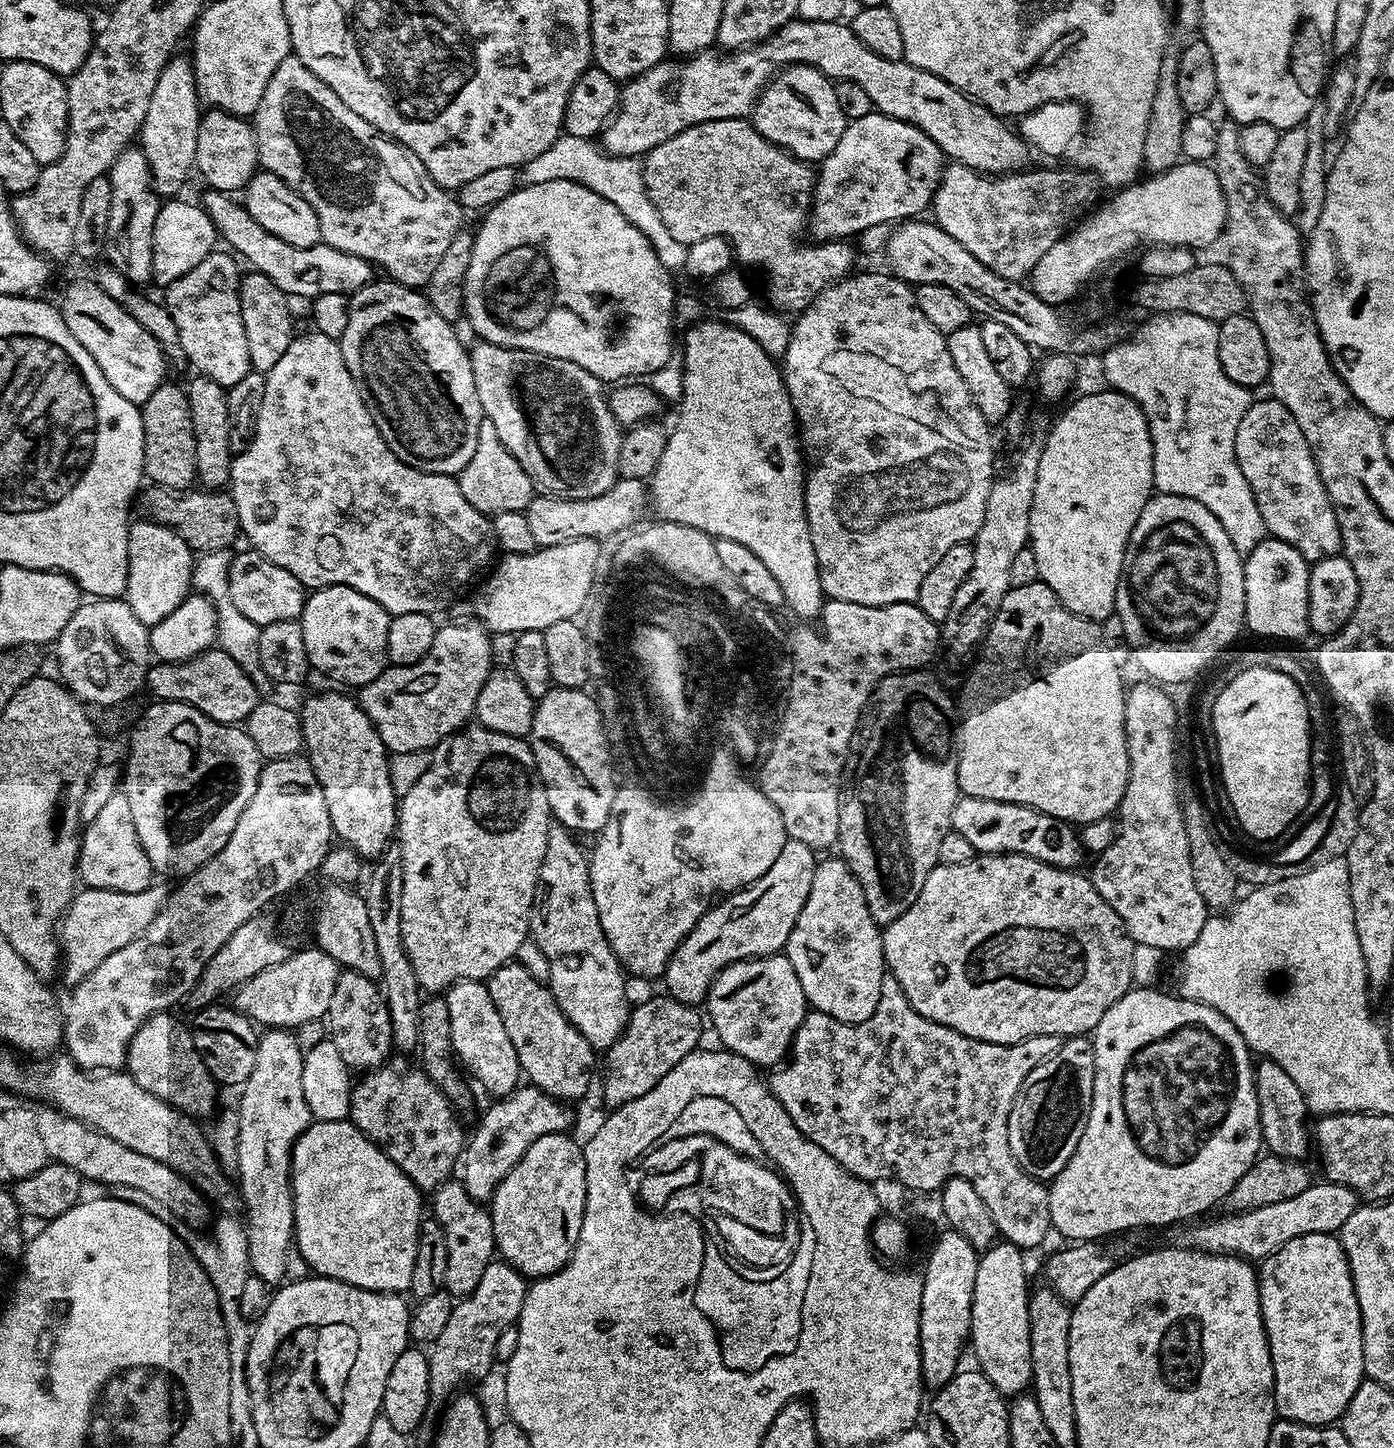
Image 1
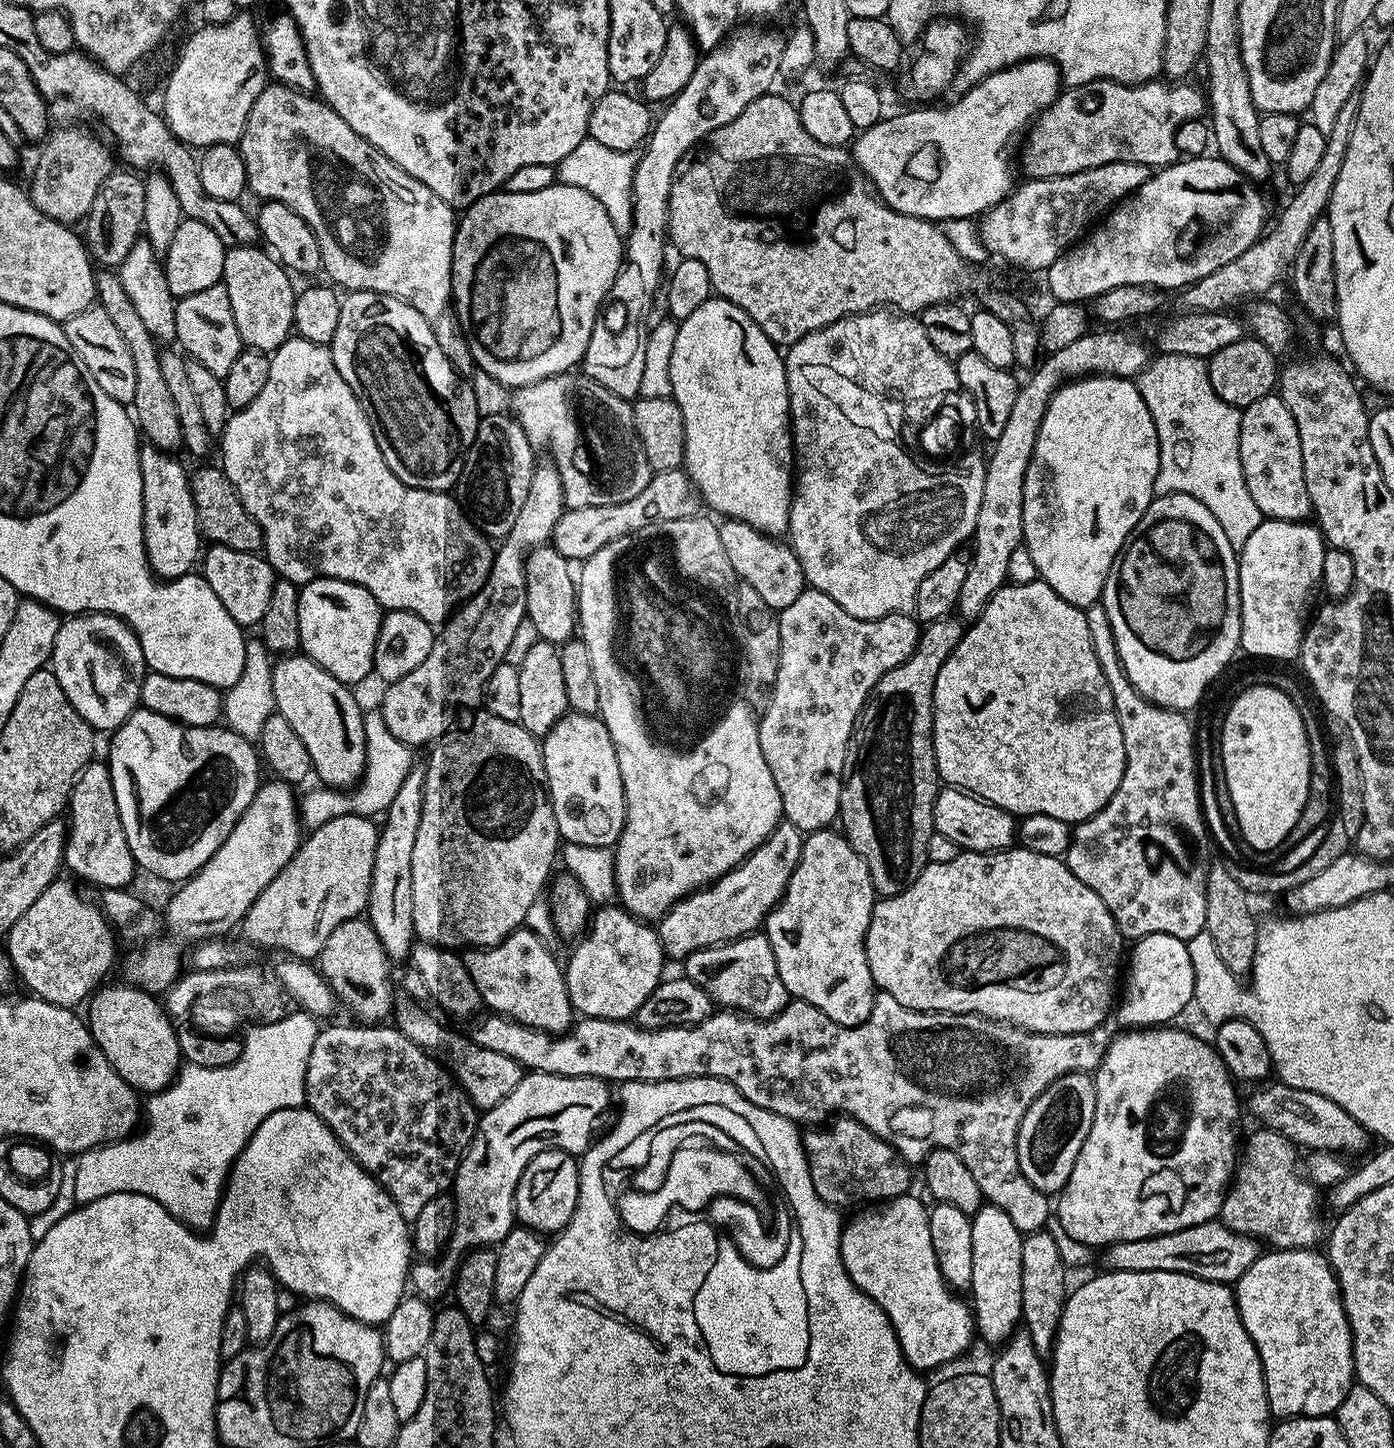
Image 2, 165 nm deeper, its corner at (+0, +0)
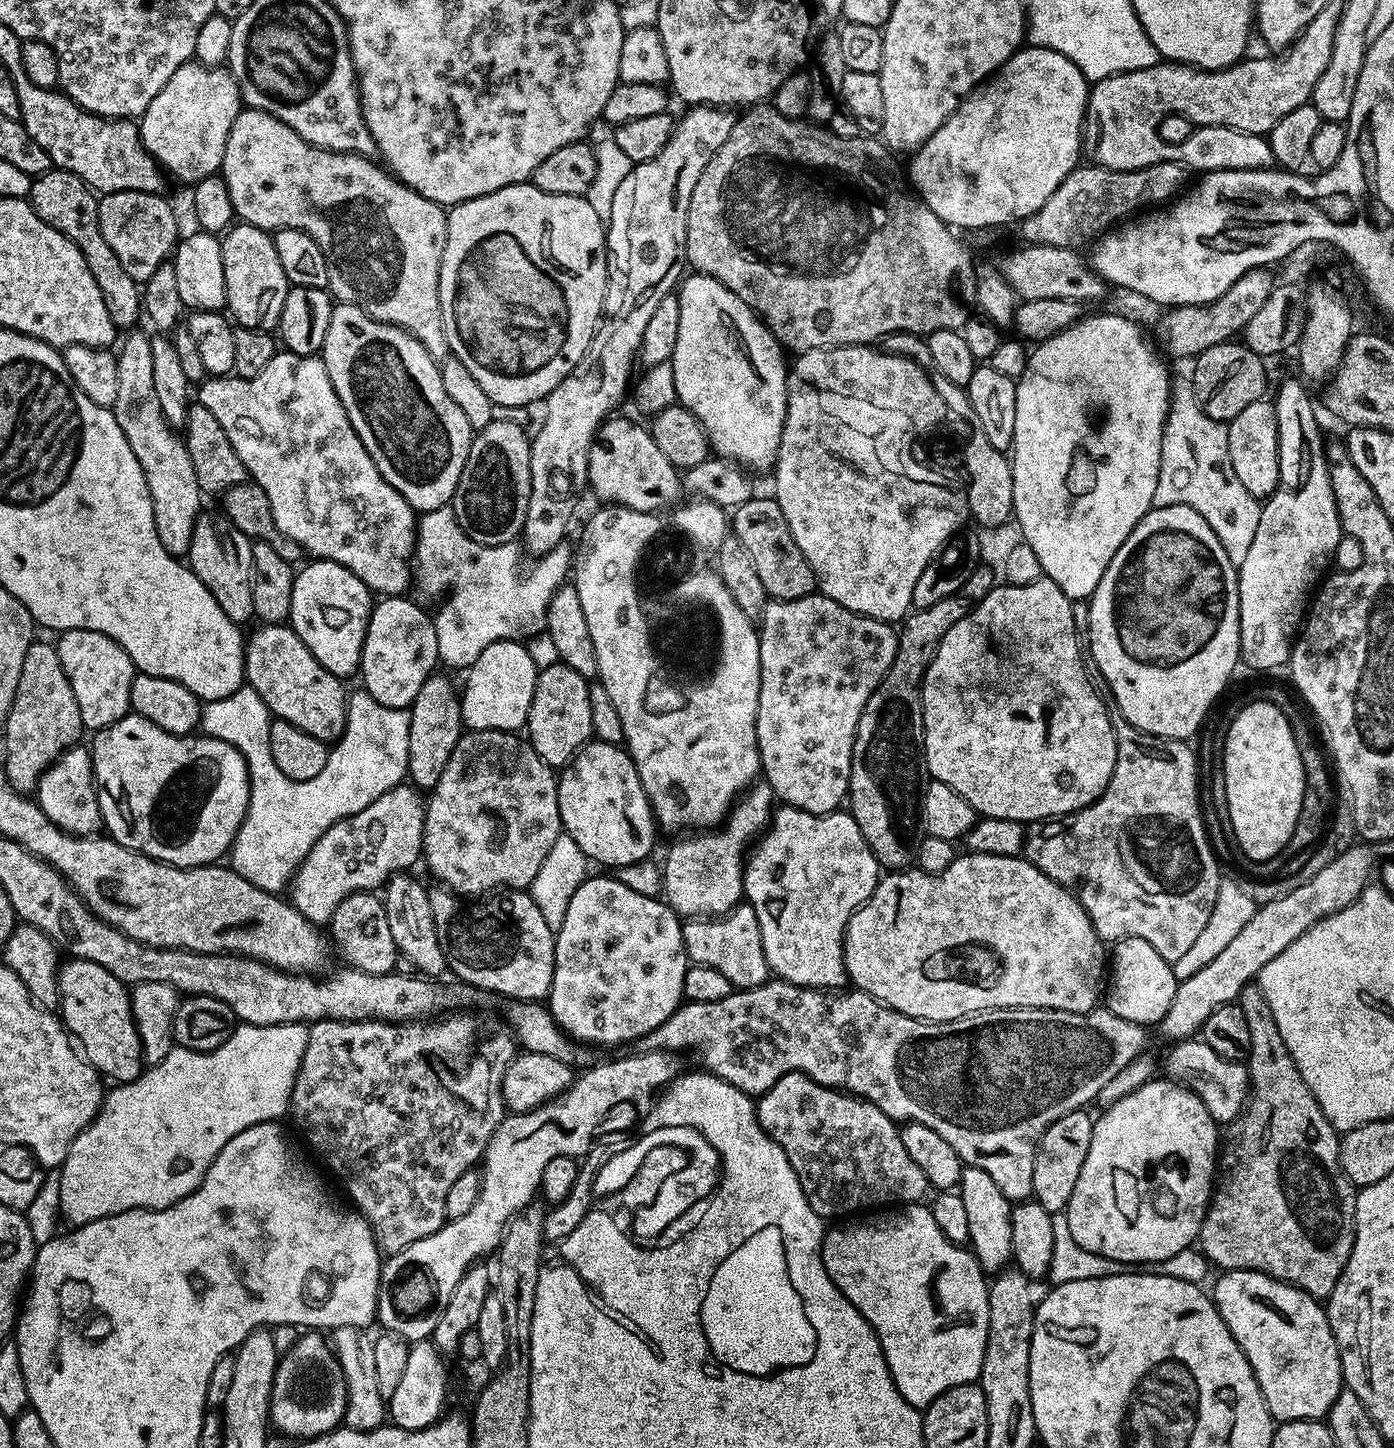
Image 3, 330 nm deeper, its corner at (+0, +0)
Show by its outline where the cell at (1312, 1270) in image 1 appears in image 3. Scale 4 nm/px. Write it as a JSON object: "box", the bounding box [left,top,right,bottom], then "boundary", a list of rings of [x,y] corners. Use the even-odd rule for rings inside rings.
{"box":[1210,1270,1342,1421],"boundary":[[[1228,1270],[1221,1276],[1224,1277],[1210,1288],[1210,1295],[1216,1302],[1218,1314],[1222,1314],[1222,1322],[1226,1322],[1230,1334],[1234,1334],[1238,1346],[1246,1354],[1273,1421],[1320,1420],[1327,1417],[1332,1403],[1342,1390],[1342,1377],[1340,1351],[1325,1305],[1301,1288],[1295,1288],[1261,1272]]]}

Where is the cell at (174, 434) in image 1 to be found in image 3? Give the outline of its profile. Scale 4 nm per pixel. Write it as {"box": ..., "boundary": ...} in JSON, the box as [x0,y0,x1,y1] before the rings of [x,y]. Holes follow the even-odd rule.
{"box":[30,167,142,329],"boundary":[[[53,167],[33,179],[30,203],[38,218],[46,222],[46,226],[54,226],[54,230],[78,246],[86,258],[86,266],[90,266],[90,274],[94,274],[94,282],[98,282],[98,290],[102,290],[106,310],[110,310],[110,318],[117,329],[135,329],[139,325],[136,323],[142,320],[142,288],[134,278],[130,278],[130,274],[126,274],[122,262],[118,262],[114,250],[110,250],[106,238],[102,238],[102,226],[98,226],[100,202],[97,193],[88,187],[85,180],[78,178],[78,174]]]}

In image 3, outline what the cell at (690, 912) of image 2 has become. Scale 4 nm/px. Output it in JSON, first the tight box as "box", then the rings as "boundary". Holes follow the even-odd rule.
{"box":[662,778,774,918],"boundary":[[[760,778],[753,783],[732,805],[723,824],[711,830],[696,830],[691,834],[681,835],[668,848],[662,859],[663,891],[662,896],[669,906],[681,918],[715,918],[724,916],[731,908],[745,899],[744,895],[744,861],[750,845],[761,834],[768,831],[774,811],[772,787],[768,781]]]}

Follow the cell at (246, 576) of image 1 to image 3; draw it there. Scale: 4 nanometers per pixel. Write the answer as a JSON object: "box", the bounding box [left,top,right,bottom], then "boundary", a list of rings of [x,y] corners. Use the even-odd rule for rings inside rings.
{"box":[186,514,256,626],"boundary":[[[202,514],[196,519],[190,550],[186,557],[191,575],[196,577],[205,592],[211,594],[212,600],[218,602],[221,616],[237,626],[244,626],[248,619],[251,621],[256,615],[252,597],[252,545],[253,541],[249,540],[246,534],[242,534],[242,530],[238,530],[238,526],[234,526],[234,522],[230,522],[227,516]]]}

